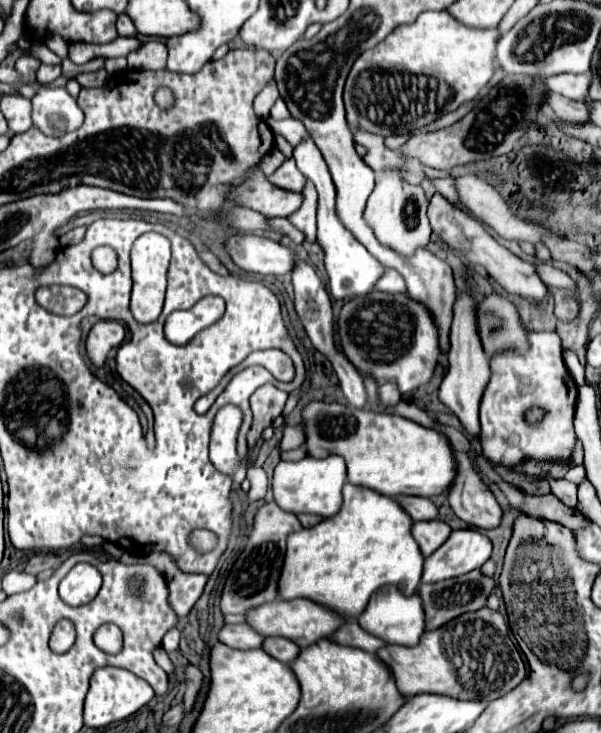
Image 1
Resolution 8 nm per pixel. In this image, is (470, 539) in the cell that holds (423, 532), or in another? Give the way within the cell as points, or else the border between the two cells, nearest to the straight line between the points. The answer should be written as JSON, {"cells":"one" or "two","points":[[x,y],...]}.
{"cells":"two","points":[[424,558],[429,558],[433,551],[444,545],[454,530]]}

